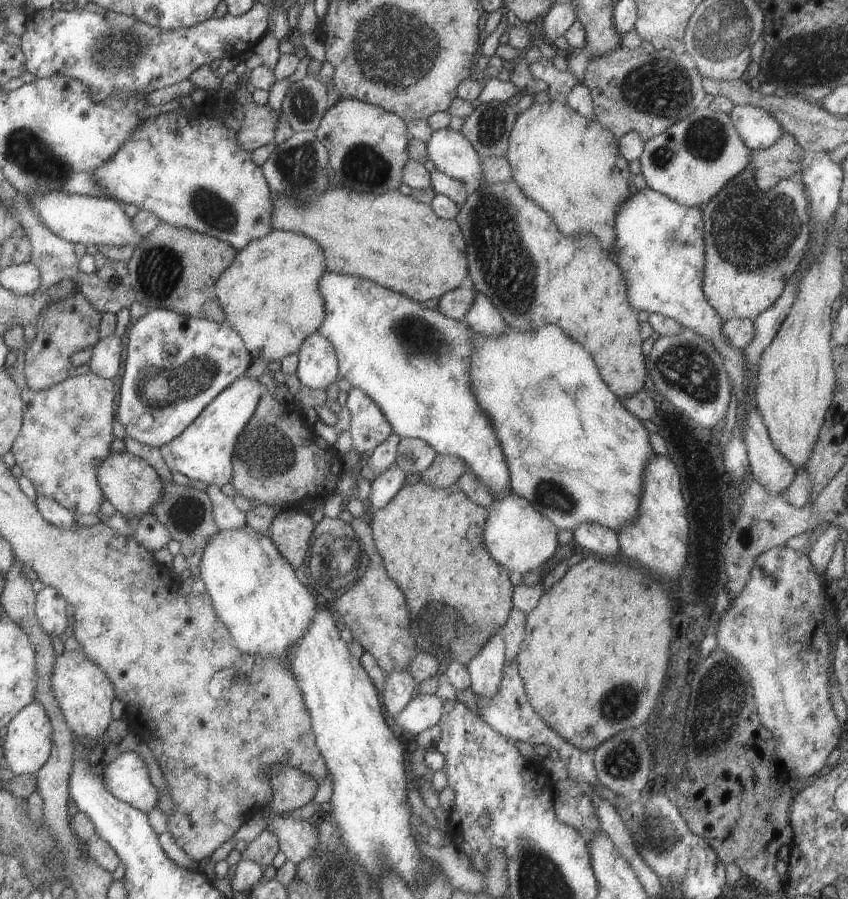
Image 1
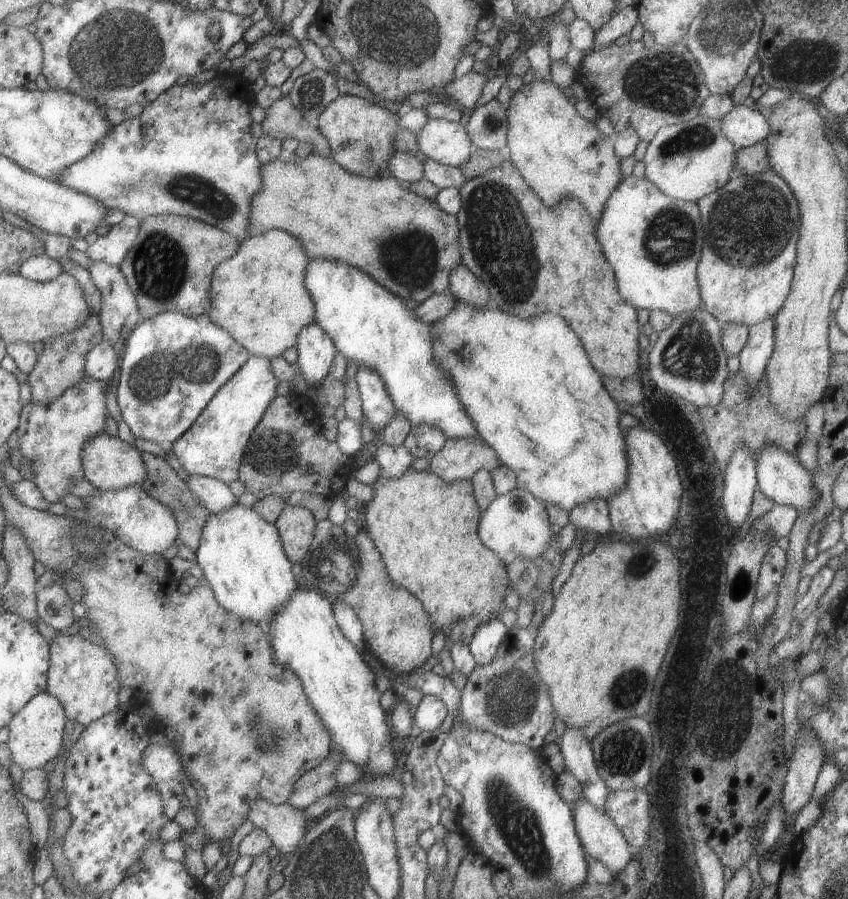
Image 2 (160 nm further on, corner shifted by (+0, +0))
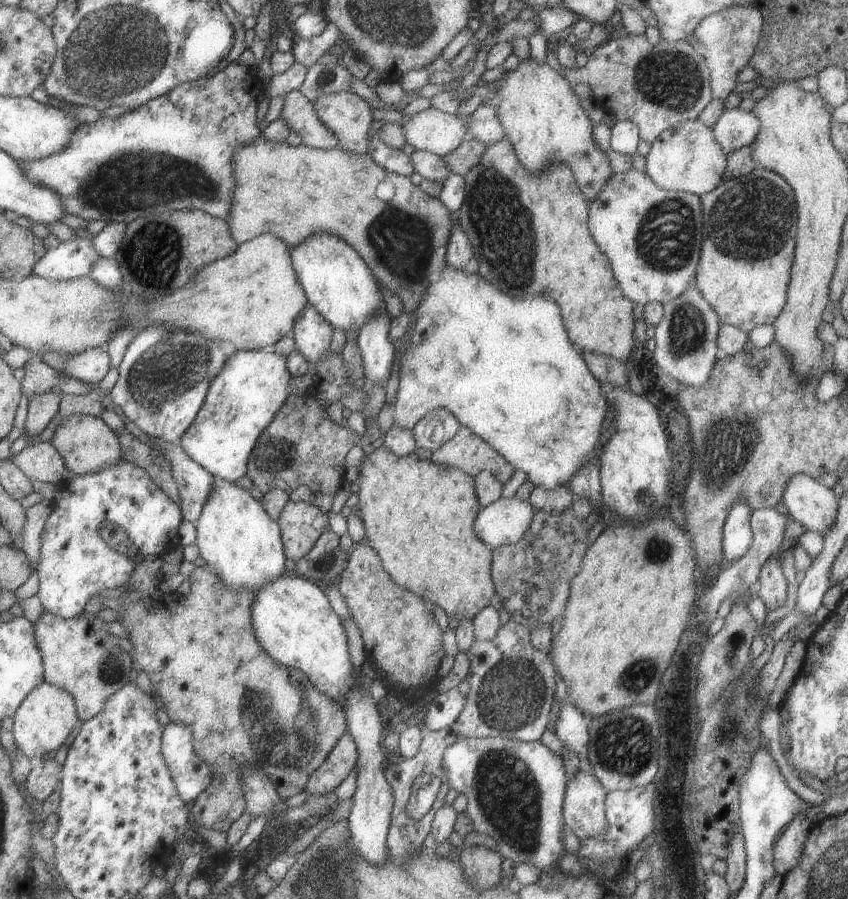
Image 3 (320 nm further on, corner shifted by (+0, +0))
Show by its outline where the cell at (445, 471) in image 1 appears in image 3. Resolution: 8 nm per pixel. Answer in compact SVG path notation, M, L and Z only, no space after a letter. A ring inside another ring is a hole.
M463 425L445 444L432 451L430 459L434 463L458 468L470 477L481 471L489 471L502 485L509 482L515 470L480 436Z

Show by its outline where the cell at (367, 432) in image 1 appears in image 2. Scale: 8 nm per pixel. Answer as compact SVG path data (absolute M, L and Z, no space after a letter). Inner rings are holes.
M357 367L355 374L362 400L362 415L376 434L378 428L383 428L394 415L393 401L383 380L375 371L367 367Z

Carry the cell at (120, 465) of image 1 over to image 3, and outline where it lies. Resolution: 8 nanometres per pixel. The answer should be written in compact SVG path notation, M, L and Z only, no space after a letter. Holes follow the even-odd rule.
M71 413L63 417L55 427L50 443L73 475L93 472L123 459L115 432L107 427L101 417L92 415Z

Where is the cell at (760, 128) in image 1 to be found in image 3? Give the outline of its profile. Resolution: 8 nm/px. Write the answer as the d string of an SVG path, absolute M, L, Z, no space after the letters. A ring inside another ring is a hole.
M737 107L725 109L712 126L712 135L721 150L728 155L735 149L749 146L759 130L759 121L749 111Z

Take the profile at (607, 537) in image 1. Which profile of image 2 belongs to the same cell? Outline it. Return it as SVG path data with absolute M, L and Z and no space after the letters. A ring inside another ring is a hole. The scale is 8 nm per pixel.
M599 497L570 508L568 520L586 532L605 534L612 530L606 500Z

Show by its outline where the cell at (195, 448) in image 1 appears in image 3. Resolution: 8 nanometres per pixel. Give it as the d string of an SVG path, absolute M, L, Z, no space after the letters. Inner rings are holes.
M268 348L227 352L223 366L211 379L203 404L179 442L185 454L213 477L235 482L246 474L248 454L289 393L285 357Z

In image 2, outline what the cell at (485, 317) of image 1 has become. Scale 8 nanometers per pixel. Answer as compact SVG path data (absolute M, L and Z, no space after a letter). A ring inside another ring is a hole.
M457 263L448 274L449 292L455 299L476 307L487 307L487 288L463 263Z

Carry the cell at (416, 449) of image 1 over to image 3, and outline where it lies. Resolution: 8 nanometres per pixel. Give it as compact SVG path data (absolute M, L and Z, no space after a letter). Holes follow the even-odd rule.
M437 407L426 412L411 430L416 447L434 451L440 444L445 444L459 427L460 424L451 412Z

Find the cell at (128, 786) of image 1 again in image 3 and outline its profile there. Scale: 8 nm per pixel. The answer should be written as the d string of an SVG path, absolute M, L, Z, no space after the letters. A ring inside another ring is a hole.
M182 722L165 725L160 751L179 798L190 807L212 779L210 766L194 751L190 728Z

